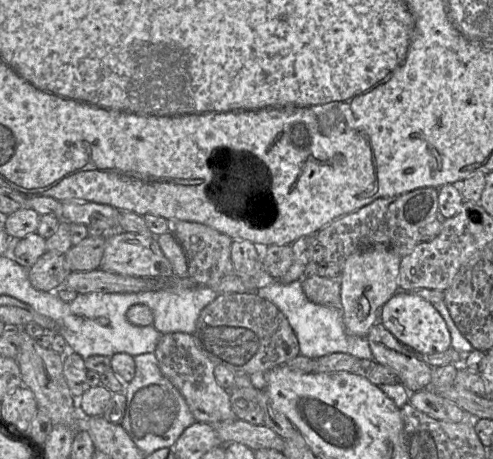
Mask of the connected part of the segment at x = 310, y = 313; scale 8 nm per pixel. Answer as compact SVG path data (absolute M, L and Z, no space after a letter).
M274 280L256 291L257 295L271 301L286 316L296 334L300 354L317 359L332 353L348 353L358 359L374 360L366 337L349 334L346 330L343 311L340 307L315 304L305 295L302 281L289 284Z

